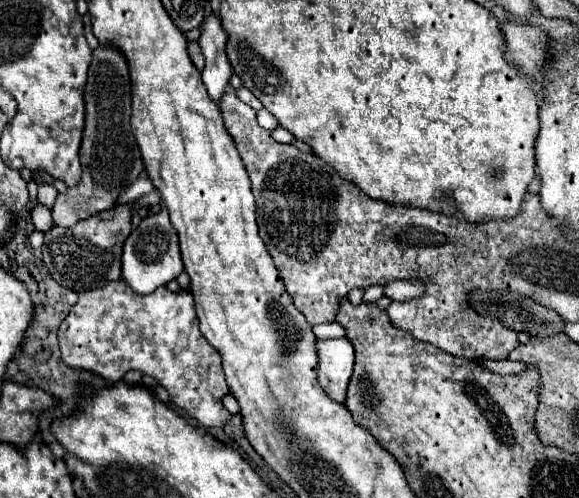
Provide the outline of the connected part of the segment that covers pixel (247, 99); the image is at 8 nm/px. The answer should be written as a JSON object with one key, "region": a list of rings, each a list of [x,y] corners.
{"region":[[[241,86],[241,88],[237,90],[237,96],[239,96],[239,100],[243,100],[245,104],[249,104],[253,110],[261,110],[261,108],[263,108],[261,102],[255,98],[255,94],[253,94],[249,88],[245,88],[245,86]]]}

